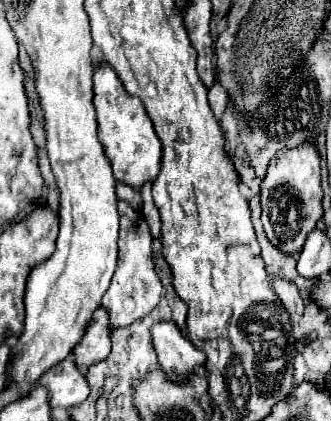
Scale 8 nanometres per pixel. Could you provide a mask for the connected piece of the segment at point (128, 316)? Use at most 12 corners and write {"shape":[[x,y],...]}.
{"shape":[[119,201],[119,261],[103,295],[111,327],[159,303],[145,217]]}

